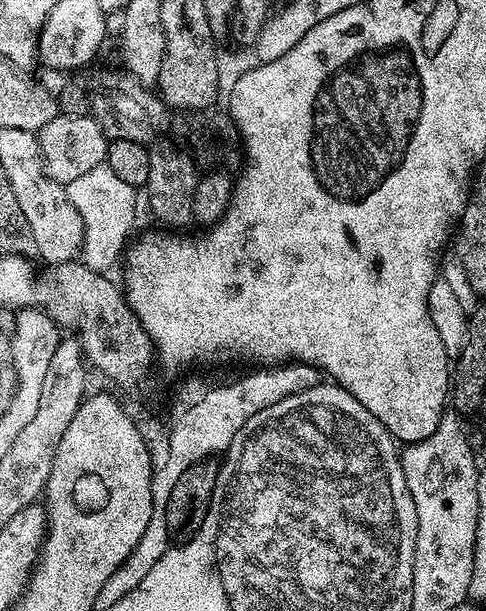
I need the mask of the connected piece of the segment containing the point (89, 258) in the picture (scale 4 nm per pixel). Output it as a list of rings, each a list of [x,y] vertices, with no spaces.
[[[105,163],[85,171],[73,183],[66,185],[69,203],[77,209],[83,224],[83,251],[81,264],[95,273],[106,274],[115,264],[120,264],[132,236],[131,228],[135,225],[135,208],[141,201],[135,198],[136,186],[124,183]]]

